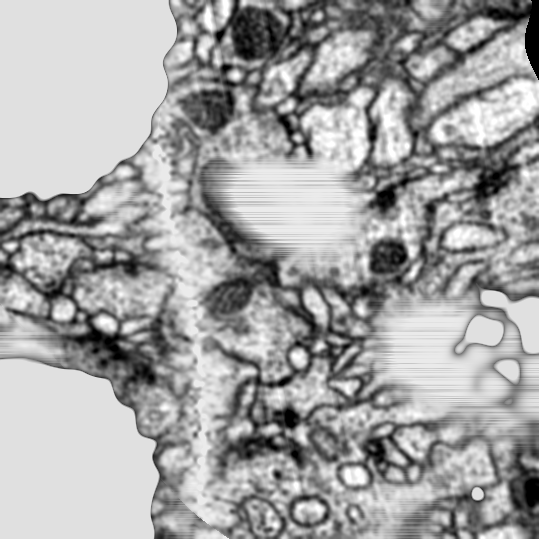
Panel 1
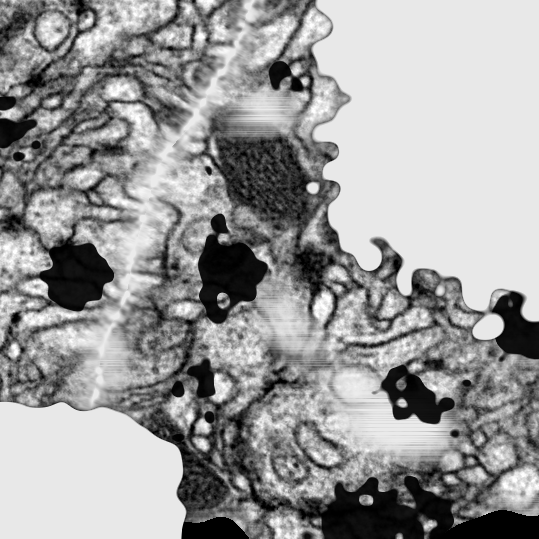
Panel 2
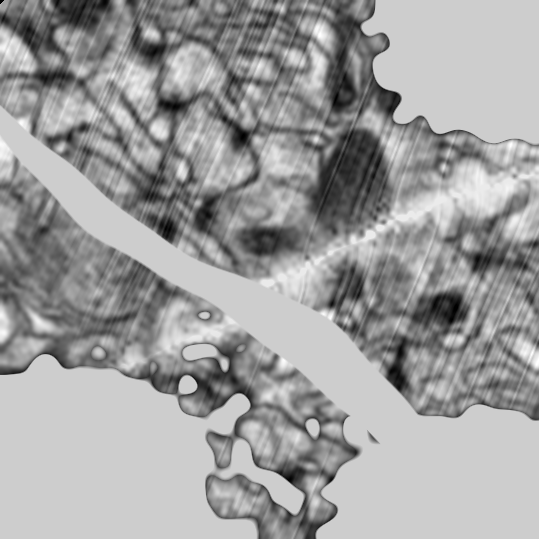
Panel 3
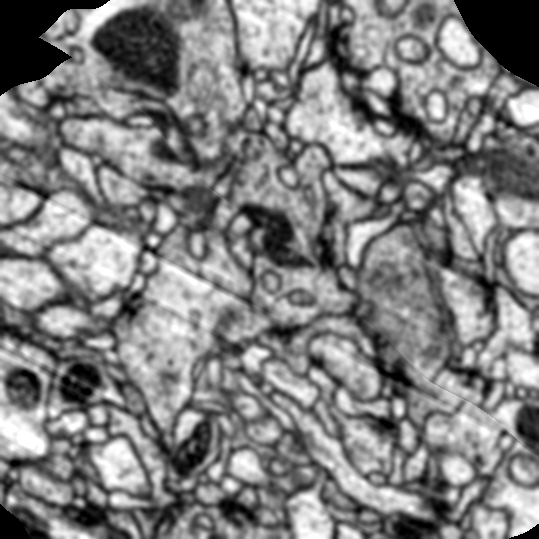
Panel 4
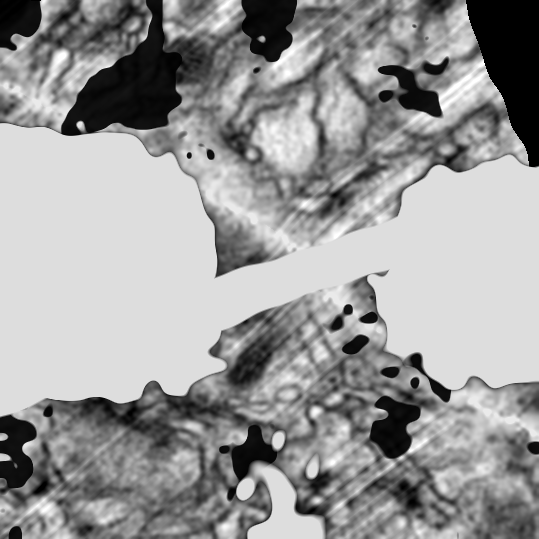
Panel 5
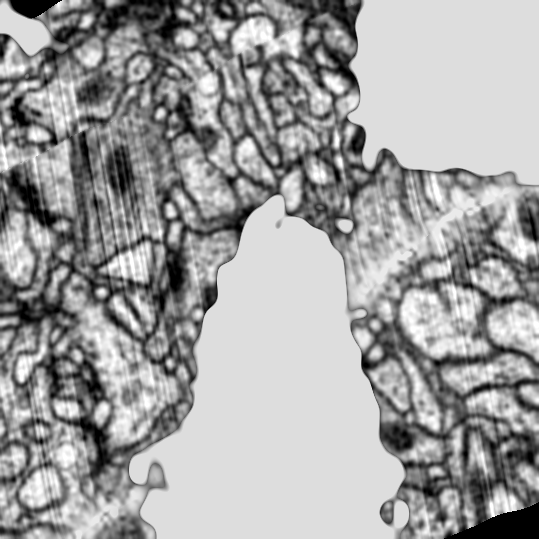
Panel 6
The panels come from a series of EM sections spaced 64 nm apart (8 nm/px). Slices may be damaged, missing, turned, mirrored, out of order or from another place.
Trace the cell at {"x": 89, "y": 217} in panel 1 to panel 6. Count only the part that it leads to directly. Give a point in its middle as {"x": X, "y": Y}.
{"x": 319, "y": 172}

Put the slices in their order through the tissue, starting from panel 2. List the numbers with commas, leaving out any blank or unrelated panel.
2, 3, 1, 5, 4, 6

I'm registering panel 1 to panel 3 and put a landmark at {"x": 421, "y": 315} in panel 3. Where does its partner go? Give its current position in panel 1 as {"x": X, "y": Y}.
{"x": 371, "y": 287}

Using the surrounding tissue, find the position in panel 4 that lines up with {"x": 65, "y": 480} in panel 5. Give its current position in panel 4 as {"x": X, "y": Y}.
{"x": 452, "y": 353}

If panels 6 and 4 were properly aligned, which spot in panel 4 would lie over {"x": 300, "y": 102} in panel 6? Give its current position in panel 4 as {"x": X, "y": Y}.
{"x": 268, "y": 461}

